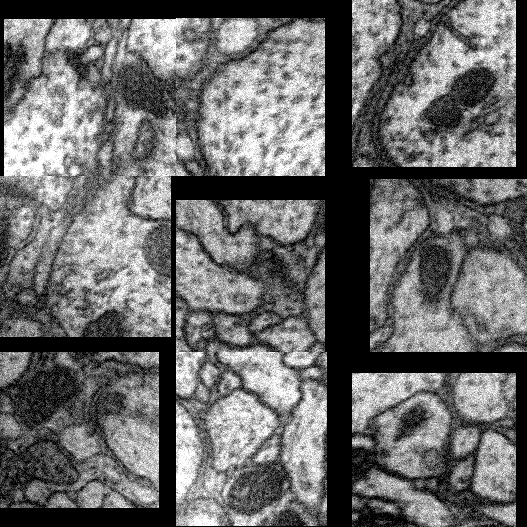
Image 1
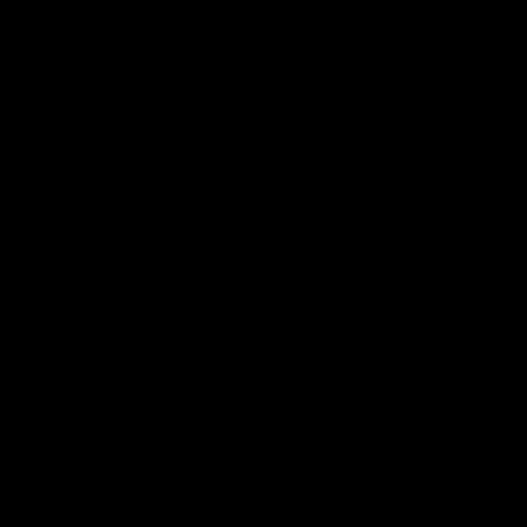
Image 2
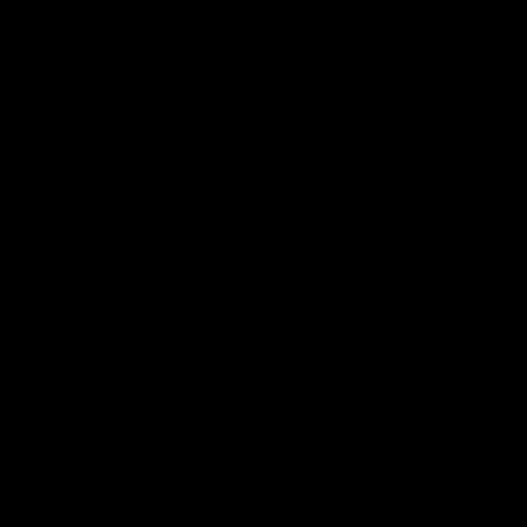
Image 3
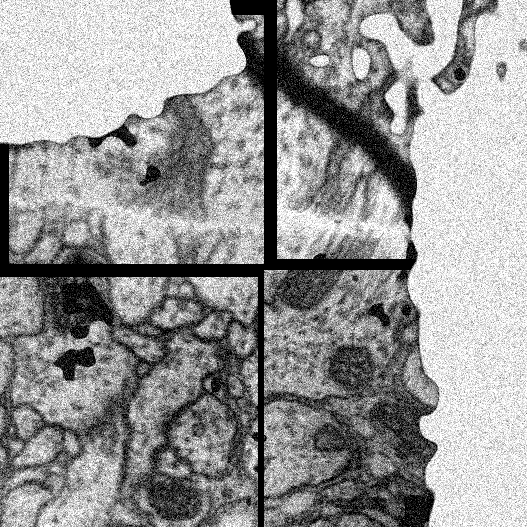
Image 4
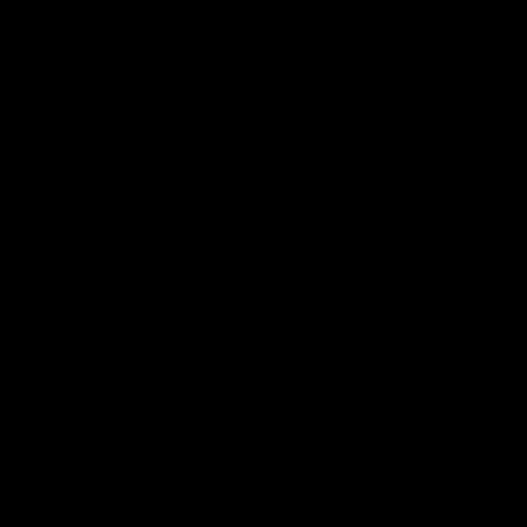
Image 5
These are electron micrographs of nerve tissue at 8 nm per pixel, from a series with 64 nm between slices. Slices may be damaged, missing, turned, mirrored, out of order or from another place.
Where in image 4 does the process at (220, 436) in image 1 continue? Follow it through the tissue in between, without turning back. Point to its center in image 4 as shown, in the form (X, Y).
(205, 432)

